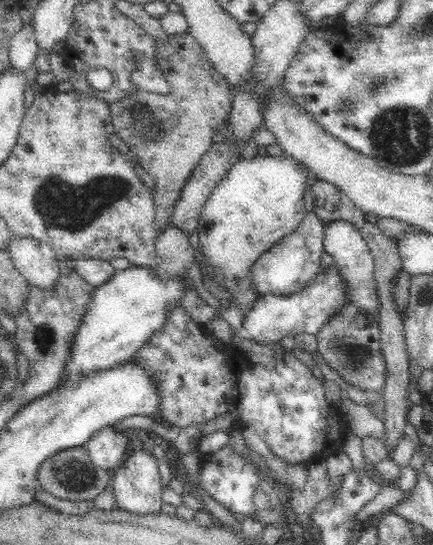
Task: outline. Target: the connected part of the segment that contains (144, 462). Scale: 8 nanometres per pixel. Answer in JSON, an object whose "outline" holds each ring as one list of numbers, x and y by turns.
{"outline":[[145,442,128,456,123,462,123,466,112,471,111,488,113,488,113,496,115,496,115,507,125,513,139,516,161,513,164,502,161,496,163,484,158,471,159,460,151,453,150,446]]}

